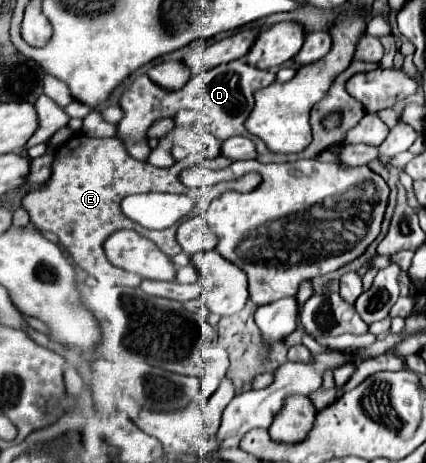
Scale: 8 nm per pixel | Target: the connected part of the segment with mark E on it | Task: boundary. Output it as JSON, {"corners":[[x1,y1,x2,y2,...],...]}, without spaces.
{"corners":[[82,132,72,136,66,144,62,144,56,152,56,160,52,164,52,176,48,180,48,186,40,192,32,192,24,198,22,206,30,214,30,222,44,232,54,232,60,238,60,244,66,248,66,252,72,256,72,260,92,274,98,282,108,282,114,286,138,286,140,278,132,272,126,272,122,268,112,266,106,260,104,254,104,240,114,234,116,230,136,230,138,234,150,238,166,256,176,256,182,252,180,244,176,242,176,226,170,226,168,230,146,230,140,224,132,222,126,218,120,210,120,200,130,194,140,194,140,192,184,192,194,200,194,208,188,214,188,218,194,218,198,214,204,214,210,206,210,202,220,196,222,192,250,192,260,184,260,174,250,172,238,180,224,182,220,186,212,188,200,188,192,190,186,188,180,180,178,174,188,166,188,156,178,160,170,168,154,168,148,162,134,160,132,156,126,154,122,142,118,138,90,138]]}

